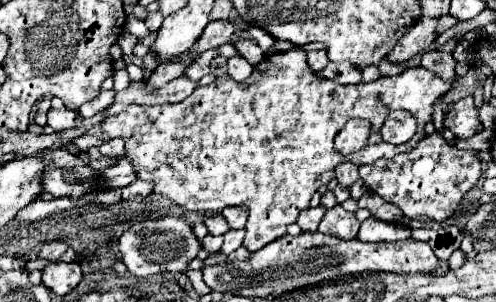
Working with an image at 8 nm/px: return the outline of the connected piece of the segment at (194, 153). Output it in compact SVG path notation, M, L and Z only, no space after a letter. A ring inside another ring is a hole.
M290 49L282 53L268 53L258 65L254 65L252 75L242 83L222 75L206 87L196 87L186 101L176 105L131 104L122 113L106 117L100 123L100 129L108 137L120 137L124 141L124 157L132 159L136 177L154 183L154 193L166 195L176 205L202 213L218 213L230 205L244 207L248 211L248 223L242 245L254 253L286 235L286 227L296 223L302 209L310 207L310 197L316 193L316 189L334 179L334 169L338 163L352 161L356 165L364 165L382 157L388 159L396 153L410 151L426 135L424 125L432 121L434 101L452 85L452 81L442 81L424 67L408 67L400 75L380 77L372 83L338 85L330 79L318 77L312 71L306 71L306 61L302 57L306 55L300 51L290 53ZM392 109L406 109L418 119L416 135L402 145L388 145L380 135L380 127ZM350 117L368 119L372 133L362 151L344 157L334 149L334 137Z

